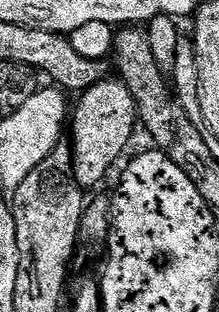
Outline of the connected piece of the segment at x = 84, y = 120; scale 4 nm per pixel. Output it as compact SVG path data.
M116 76L105 77L103 82L83 91L79 98L80 103L77 106L75 103L70 114L72 163L80 189L91 192L111 172L112 165L127 148L132 133L138 130L138 115L130 88L126 88L126 84Z

